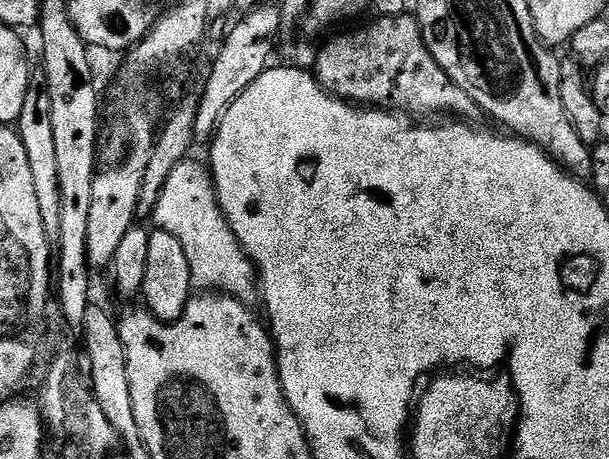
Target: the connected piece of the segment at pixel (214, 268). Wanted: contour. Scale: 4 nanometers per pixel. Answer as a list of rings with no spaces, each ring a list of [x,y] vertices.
[[[185,159],[174,167],[154,214],[155,228],[170,231],[182,243],[190,263],[193,286],[200,291],[215,291],[237,299],[248,299],[258,289],[258,274],[252,260],[244,254],[234,231],[224,218],[216,198],[216,184],[207,164]]]

